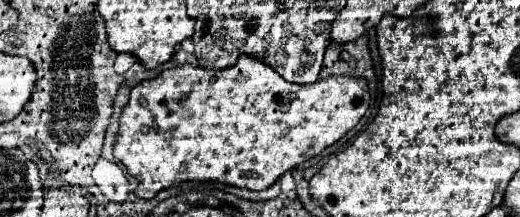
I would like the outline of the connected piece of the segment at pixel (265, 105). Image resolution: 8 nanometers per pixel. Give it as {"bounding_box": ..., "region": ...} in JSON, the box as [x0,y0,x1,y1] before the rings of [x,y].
{"bounding_box":[114,54,370,198],"region":[[[240,54],[236,64],[224,70],[184,64],[162,70],[156,78],[144,80],[132,88],[130,102],[120,116],[114,156],[136,180],[138,186],[134,192],[140,198],[154,198],[162,188],[186,180],[218,180],[240,188],[264,190],[286,170],[292,170],[338,142],[358,124],[368,106],[370,92],[366,78],[340,74],[320,78],[314,84],[292,84],[274,72],[264,60],[248,54]]]}

